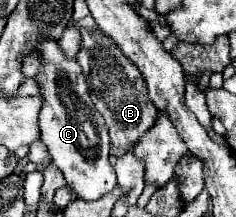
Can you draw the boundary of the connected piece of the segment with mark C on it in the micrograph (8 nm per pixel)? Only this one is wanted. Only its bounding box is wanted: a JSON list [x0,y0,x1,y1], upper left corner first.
[36,39,116,201]

